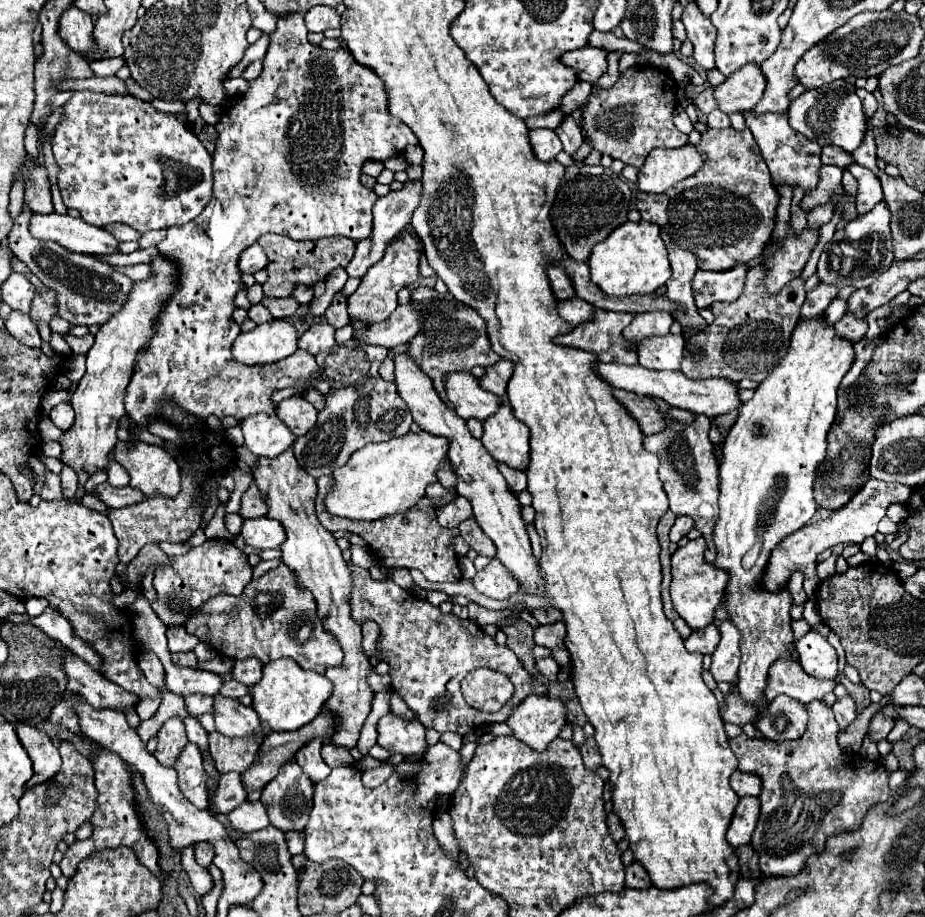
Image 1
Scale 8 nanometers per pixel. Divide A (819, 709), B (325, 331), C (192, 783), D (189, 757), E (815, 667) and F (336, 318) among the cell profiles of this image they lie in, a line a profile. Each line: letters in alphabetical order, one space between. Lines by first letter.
A
B
C D
E
F

